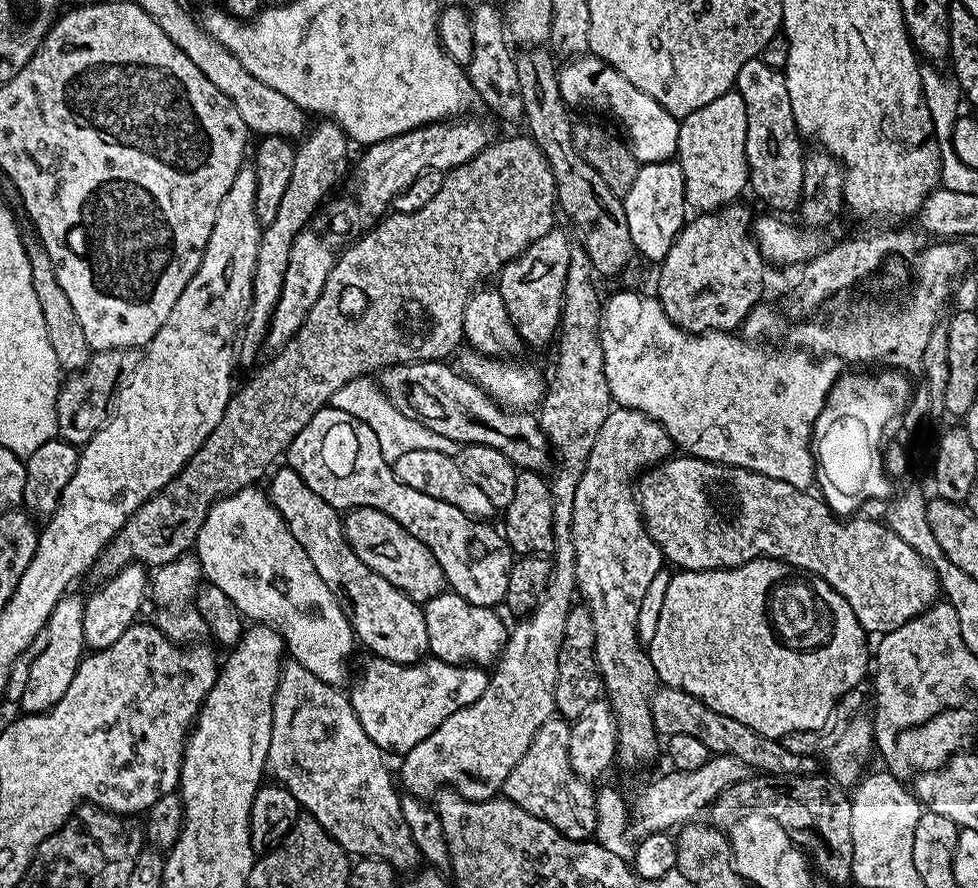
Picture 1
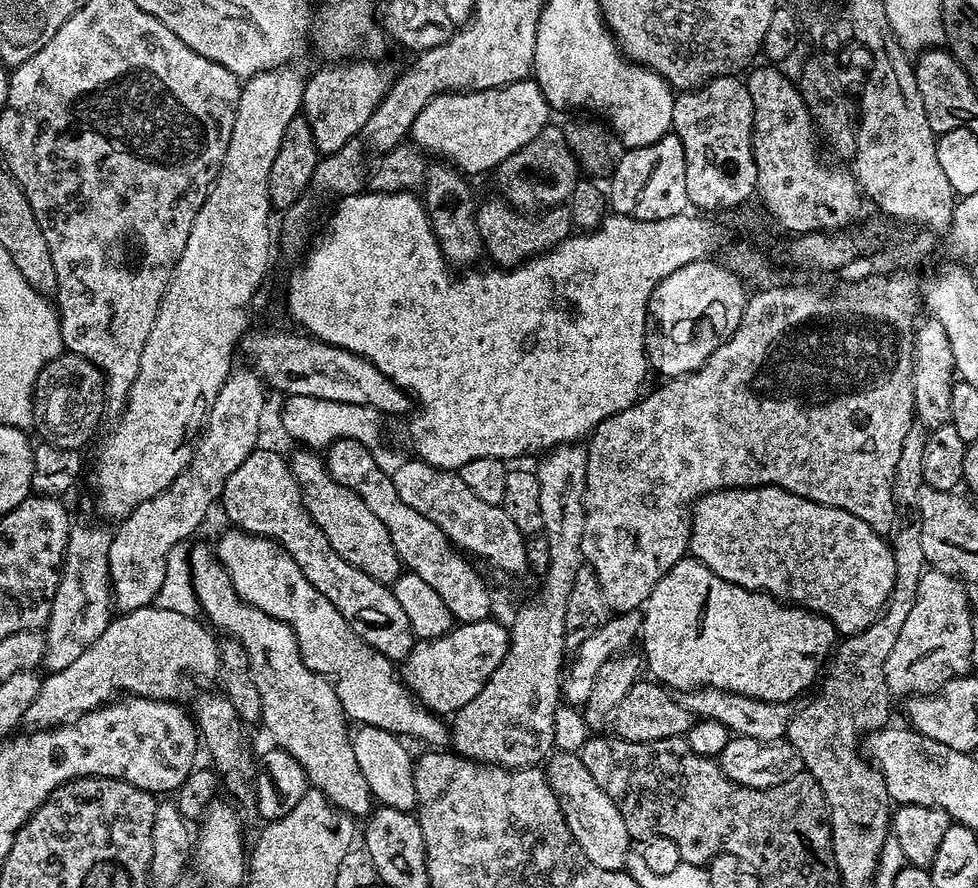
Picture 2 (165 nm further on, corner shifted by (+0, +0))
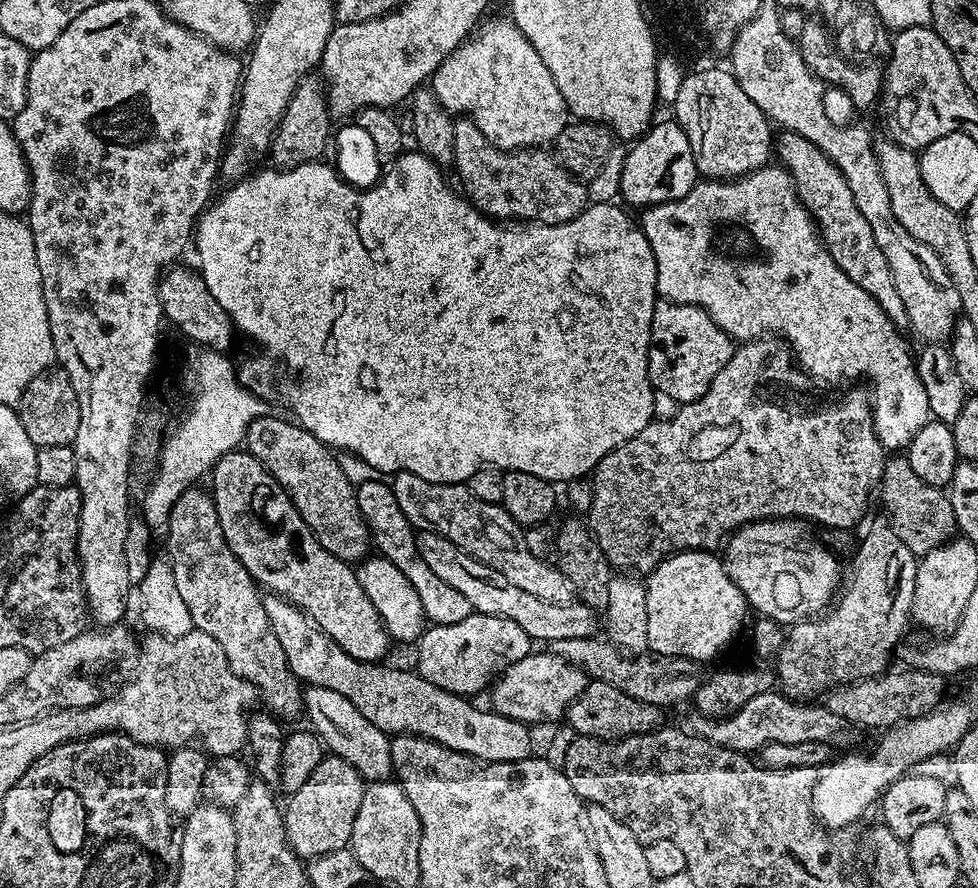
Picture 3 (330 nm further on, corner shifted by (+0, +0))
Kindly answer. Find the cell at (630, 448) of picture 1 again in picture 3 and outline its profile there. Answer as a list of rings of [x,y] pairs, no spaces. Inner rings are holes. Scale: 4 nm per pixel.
[[[755,338],[743,341],[733,351],[731,358],[726,362],[726,366],[722,366],[722,370],[718,370],[718,374],[714,374],[714,380],[710,382],[710,386],[704,394],[692,400],[688,404],[679,405],[676,413],[670,417],[669,420],[662,420],[659,418],[653,419],[651,424],[645,426],[641,432],[634,434],[634,438],[630,438],[626,442],[622,442],[620,446],[614,448],[606,453],[598,461],[594,471],[590,476],[590,483],[592,486],[592,501],[590,502],[586,511],[586,523],[592,530],[592,536],[598,542],[598,546],[602,550],[602,554],[607,558],[608,563],[612,565],[613,569],[622,571],[624,574],[650,574],[659,566],[667,556],[671,556],[673,552],[686,552],[689,550],[712,550],[715,549],[715,544],[719,545],[725,539],[726,534],[731,534],[744,524],[754,520],[762,520],[765,518],[799,518],[805,522],[813,522],[818,520],[822,524],[832,526],[834,528],[852,528],[864,516],[864,511],[868,508],[868,499],[873,499],[874,489],[879,485],[881,478],[884,476],[884,466],[886,463],[886,450],[880,444],[878,434],[872,425],[872,408],[832,408],[832,400],[828,400],[828,392],[819,392],[808,388],[808,392],[792,392],[792,376],[764,376],[764,344],[759,344]]]

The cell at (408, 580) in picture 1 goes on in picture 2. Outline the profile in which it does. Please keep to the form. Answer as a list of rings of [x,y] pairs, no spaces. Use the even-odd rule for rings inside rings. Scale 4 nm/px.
[[[296,451],[300,452],[290,456],[290,467],[300,487],[302,502],[310,518],[314,518],[318,530],[326,534],[326,542],[330,542],[337,554],[350,562],[350,566],[362,570],[362,574],[370,574],[370,578],[380,584],[393,584],[402,575],[402,565],[400,549],[394,546],[386,526],[382,526],[381,520],[372,513],[370,506],[366,506],[366,502],[362,502],[362,498],[358,498],[354,490],[342,486],[342,482],[332,477],[325,461],[321,457],[319,460],[315,451]]]

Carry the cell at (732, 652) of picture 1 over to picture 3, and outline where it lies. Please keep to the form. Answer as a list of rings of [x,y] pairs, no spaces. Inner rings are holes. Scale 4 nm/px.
[[[708,550],[673,552],[647,577],[646,634],[648,647],[657,656],[685,656],[687,660],[712,660],[736,635],[750,613],[748,599],[728,576],[724,561]]]

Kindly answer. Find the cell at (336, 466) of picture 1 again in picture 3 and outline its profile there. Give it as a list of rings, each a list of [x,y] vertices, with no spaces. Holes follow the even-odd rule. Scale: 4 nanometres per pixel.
[[[364,480],[361,484],[355,485],[356,497],[358,498],[358,510],[362,510],[365,522],[369,529],[374,530],[378,539],[375,541],[374,548],[384,559],[394,562],[402,574],[406,574],[406,579],[410,581],[410,586],[418,590],[418,596],[422,598],[422,608],[425,617],[433,625],[453,624],[462,622],[462,618],[473,615],[474,609],[470,602],[466,602],[463,594],[458,594],[454,586],[446,586],[430,566],[422,560],[422,554],[418,552],[416,545],[417,529],[413,528],[412,523],[402,514],[402,506],[398,506],[398,498],[394,498],[391,487],[380,480]]]

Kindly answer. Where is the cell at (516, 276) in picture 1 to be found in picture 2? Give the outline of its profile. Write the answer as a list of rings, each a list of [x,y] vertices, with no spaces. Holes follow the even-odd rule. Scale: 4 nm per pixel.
[[[503,198],[488,200],[485,204],[483,201],[476,210],[476,225],[480,236],[486,241],[487,255],[492,255],[491,263],[505,270],[515,269],[529,257],[540,256],[551,248],[557,248],[574,232],[572,214],[568,206],[546,208],[539,214],[525,214]]]

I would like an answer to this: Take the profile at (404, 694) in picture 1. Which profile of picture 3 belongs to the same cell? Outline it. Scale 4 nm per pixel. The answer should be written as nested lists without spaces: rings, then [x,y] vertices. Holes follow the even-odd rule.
[[[473,614],[462,618],[462,622],[429,627],[420,637],[418,647],[415,667],[426,682],[455,696],[472,698],[484,687],[485,691],[497,674],[529,656],[534,642],[526,630],[522,630],[518,622],[510,622],[510,618]]]

